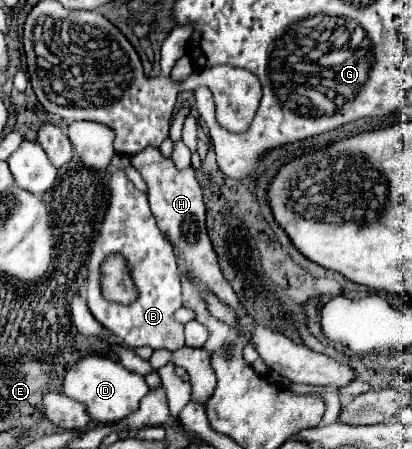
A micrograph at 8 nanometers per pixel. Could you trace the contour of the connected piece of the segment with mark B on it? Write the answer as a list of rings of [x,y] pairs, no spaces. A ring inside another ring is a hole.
[[[114,170],[110,178],[110,204],[98,240],[94,242],[94,248],[90,252],[86,294],[88,294],[88,308],[94,314],[94,318],[130,348],[140,348],[140,346],[166,348],[166,350],[182,348],[184,324],[174,320],[174,312],[182,306],[180,272],[176,266],[172,246],[156,226],[146,194],[136,190],[122,170]],[[111,254],[122,254],[127,261],[134,284],[139,291],[139,298],[136,298],[132,304],[108,302],[102,296],[100,266],[104,258]]]

